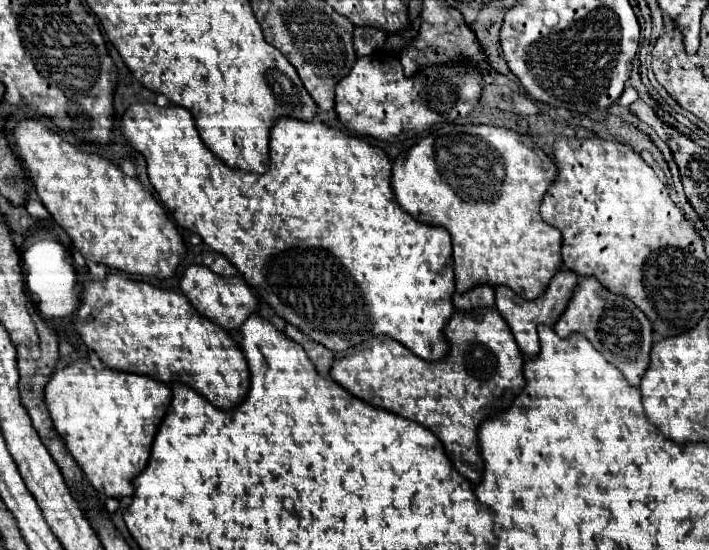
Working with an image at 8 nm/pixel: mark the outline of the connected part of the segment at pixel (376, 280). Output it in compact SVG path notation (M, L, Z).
M137 103L129 107L129 111L123 115L123 135L129 139L129 143L143 153L147 161L147 173L149 181L155 187L161 203L167 207L167 211L173 215L173 219L197 233L205 245L223 257L227 257L243 275L243 279L257 291L257 295L267 301L273 311L283 317L287 323L301 329L305 335L309 335L313 341L325 345L333 353L349 349L349 345L359 345L369 335L387 335L405 345L409 351L413 351L417 357L425 361L439 361L449 353L449 343L445 339L445 325L449 323L455 307L453 307L453 293L455 293L455 275L453 275L453 259L451 259L451 237L443 227L431 227L425 223L419 223L413 219L407 211L401 209L397 203L393 189L391 189L391 161L389 157L379 149L369 145L367 141L359 137L351 137L335 127L327 127L317 121L297 121L297 119L279 119L275 127L271 129L271 167L265 175L255 175L241 169L231 169L225 163L221 163L201 141L195 121L183 107L157 107L153 103Z

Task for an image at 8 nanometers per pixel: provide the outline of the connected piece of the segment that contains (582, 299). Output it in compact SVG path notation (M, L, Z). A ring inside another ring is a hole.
M585 277L571 299L573 301L569 301L565 313L553 327L557 335L563 339L573 333L585 335L591 345L625 375L631 387L639 387L639 381L649 367L649 353L653 345L649 319L627 297L607 291L595 277Z

